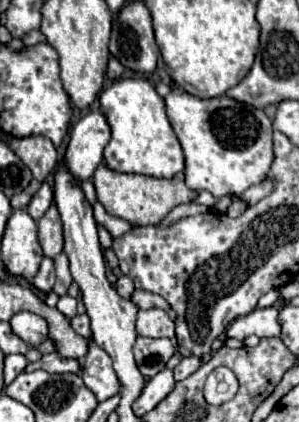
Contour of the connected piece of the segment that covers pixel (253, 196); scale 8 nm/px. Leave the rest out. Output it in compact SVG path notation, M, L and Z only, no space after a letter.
M265 180L263 184L257 184L257 186L251 186L245 194L243 194L243 198L241 200L245 200L249 206L253 206L253 204L257 204L261 198L265 198L273 188L273 182L271 180Z

